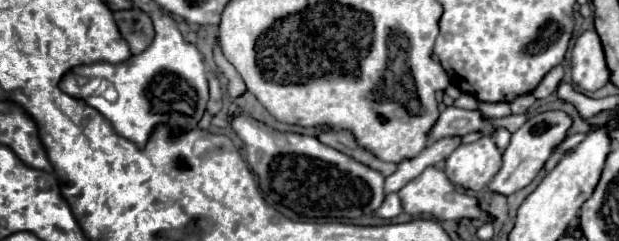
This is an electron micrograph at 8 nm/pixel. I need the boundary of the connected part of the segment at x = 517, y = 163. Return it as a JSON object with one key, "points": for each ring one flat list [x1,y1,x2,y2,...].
{"points":[[543,112,543,114,537,114,537,116,529,118,511,136,511,142,503,152,503,166,495,174,495,178,489,182,489,190,495,192,495,194,509,196,509,194,515,194,515,192,523,190,527,184,531,184,531,180,537,176,537,172,543,168,543,164,551,156,551,150,557,144,563,142,569,126,571,126,571,118,563,112]]}

